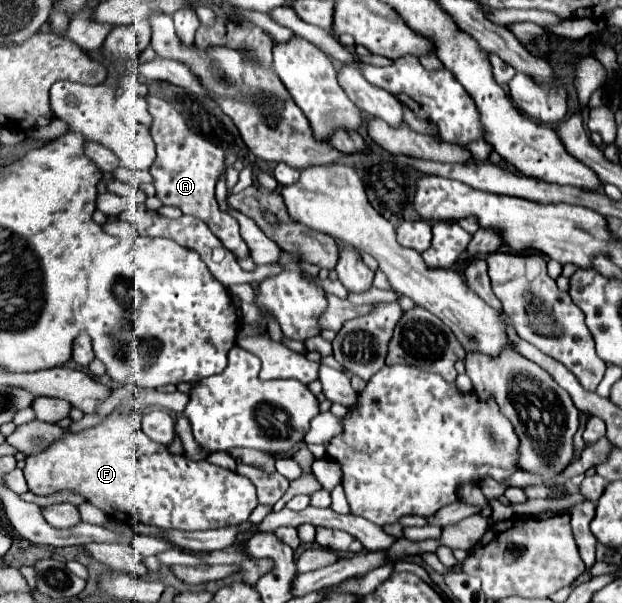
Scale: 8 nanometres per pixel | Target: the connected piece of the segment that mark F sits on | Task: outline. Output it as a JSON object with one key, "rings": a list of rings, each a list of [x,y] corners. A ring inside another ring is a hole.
{"rings":[[[111,413],[95,427],[63,435],[55,445],[49,445],[41,453],[25,459],[25,479],[29,491],[35,495],[71,491],[85,497],[87,503],[99,507],[107,517],[113,517],[121,523],[129,521],[129,515],[133,515],[139,519],[139,523],[177,531],[207,531],[221,529],[215,525],[241,525],[257,507],[255,485],[247,477],[217,467],[209,461],[189,461],[185,455],[173,455],[165,445],[149,439],[143,433],[141,413]]]}

